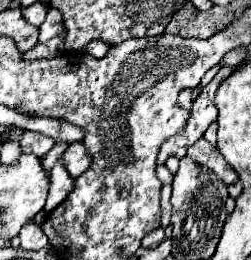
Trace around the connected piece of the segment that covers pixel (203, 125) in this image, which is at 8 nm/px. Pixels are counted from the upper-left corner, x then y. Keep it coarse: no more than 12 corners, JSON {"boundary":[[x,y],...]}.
{"boundary":[[222,67],[202,89],[184,129],[160,147],[158,163],[182,159],[216,121],[214,95],[234,71]]}

